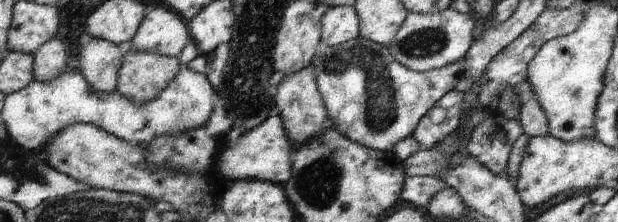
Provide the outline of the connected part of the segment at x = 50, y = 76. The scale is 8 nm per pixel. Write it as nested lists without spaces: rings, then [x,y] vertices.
[[[53,38],[38,48],[33,54],[34,58],[34,81],[44,84],[58,78],[62,72],[66,72],[68,65],[67,48],[60,40]]]

